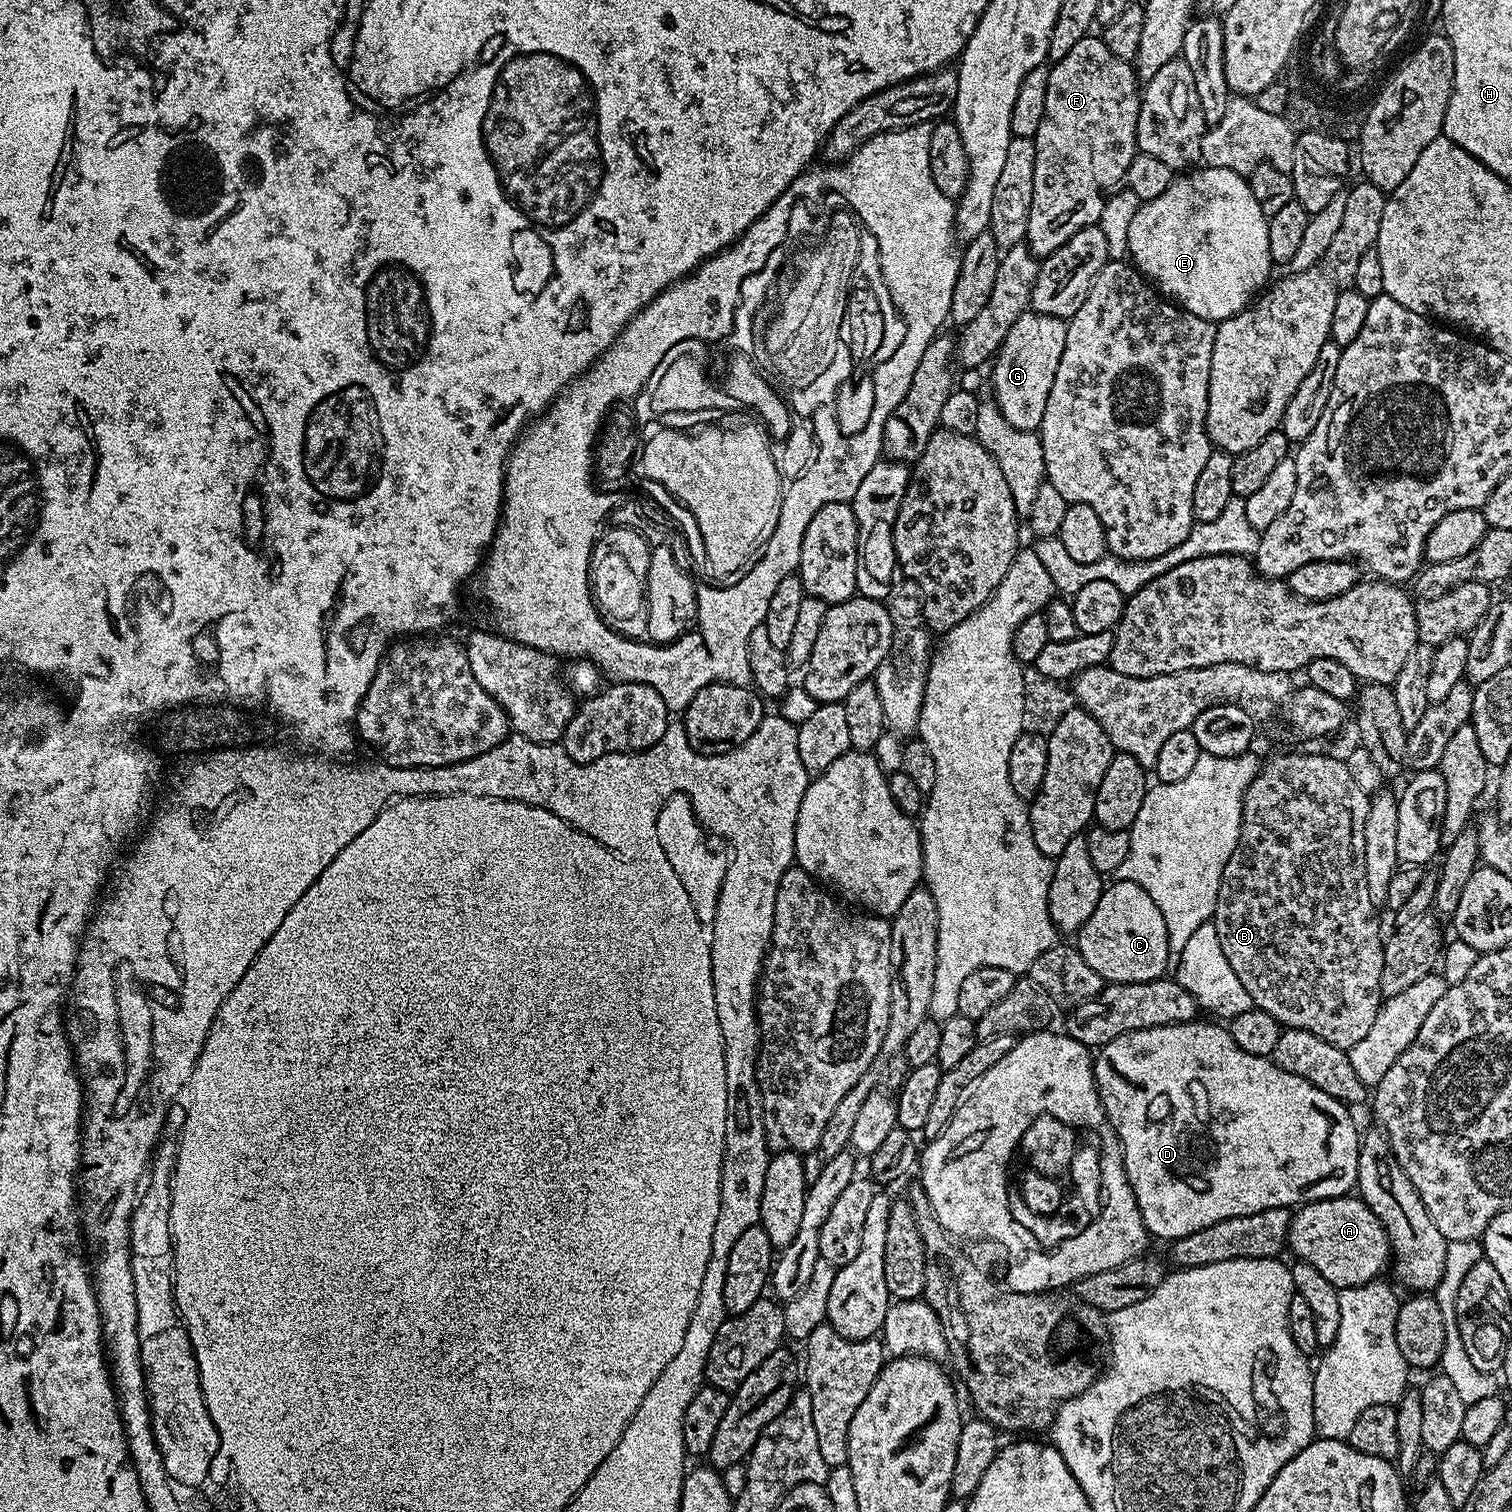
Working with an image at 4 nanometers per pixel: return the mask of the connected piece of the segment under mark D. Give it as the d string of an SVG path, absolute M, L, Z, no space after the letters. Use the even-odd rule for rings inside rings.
M1197 1018L1185 1024L1167 1024L1146 1030L1134 1030L1114 1038L1109 1044L1104 1044L1094 1056L1092 1069L1096 1089L1104 1107L1104 1119L1120 1139L1124 1151L1126 1178L1138 1202L1142 1222L1148 1228L1149 1237L1156 1239L1157 1236L1165 1242L1177 1240L1186 1234L1194 1234L1194 1230L1202 1230L1206 1226L1214 1226L1214 1222L1222 1222L1222 1218L1258 1214L1271 1208L1291 1209L1296 1205L1308 1204L1312 1200L1346 1196L1356 1188L1362 1136L1359 1131L1356 1133L1356 1124L1348 1113L1351 1112L1349 1105L1330 1098L1330 1094L1318 1090L1318 1086L1306 1082L1306 1078L1298 1078L1298 1074L1282 1070L1269 1057L1246 1054L1246 1050L1242 1050L1238 1042L1234 1042L1223 1023L1212 1023L1216 1024L1207 1024L1203 1018Z

